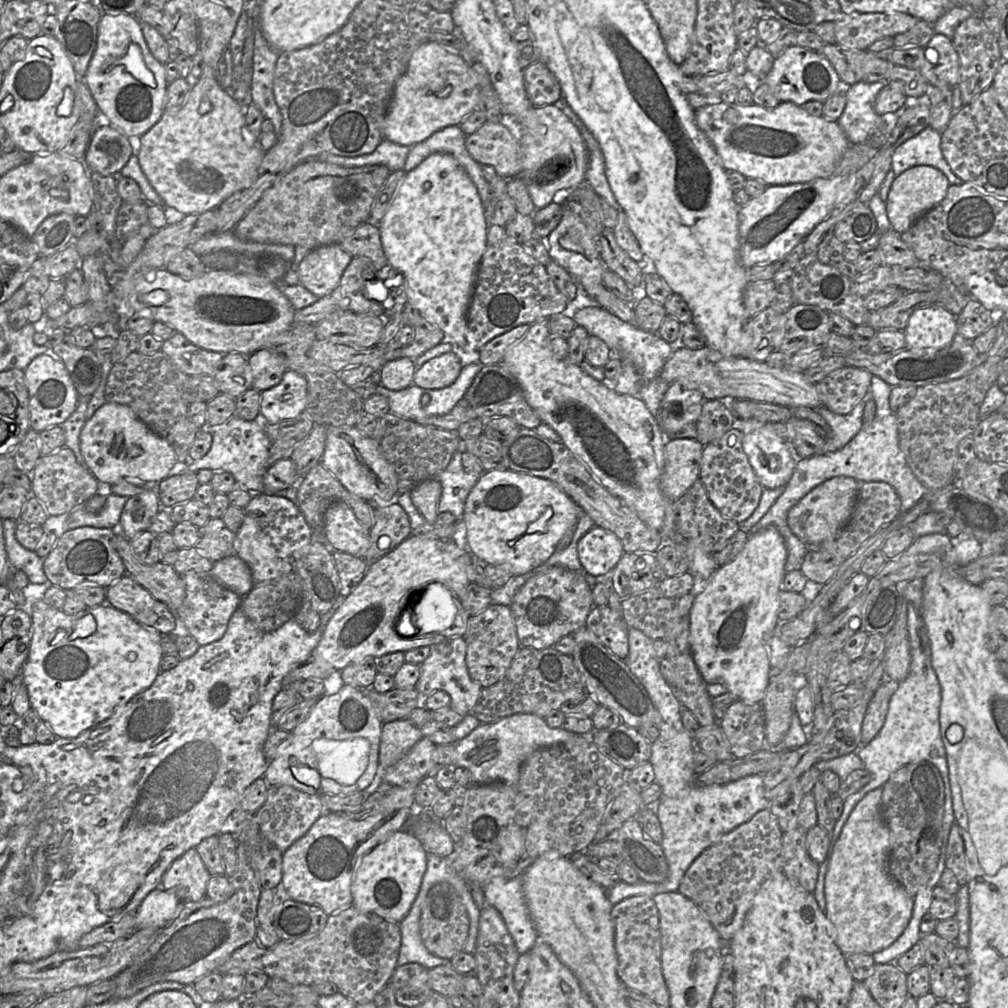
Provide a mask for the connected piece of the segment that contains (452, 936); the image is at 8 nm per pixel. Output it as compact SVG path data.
M443 881L434 884L427 893L420 917L420 933L425 947L431 954L450 960L463 950L468 930L468 915L454 887Z

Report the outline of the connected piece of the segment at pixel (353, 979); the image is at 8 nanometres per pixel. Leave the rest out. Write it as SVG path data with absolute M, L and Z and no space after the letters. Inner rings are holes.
M354 906L344 908L329 915L325 928L314 935L296 940L280 940L274 946L262 947L255 939L236 949L226 961L216 968L215 973L246 974L251 969L259 969L270 978L281 978L291 984L313 985L329 981L338 987L338 992L357 1004L373 1001L375 996L390 981L401 947L401 932L398 923L388 922L375 913L365 914Z

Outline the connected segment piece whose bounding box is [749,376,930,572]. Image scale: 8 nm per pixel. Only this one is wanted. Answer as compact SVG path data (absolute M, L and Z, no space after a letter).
M873 376L870 386L870 393L876 404L876 415L873 422L868 426L863 425L860 432L838 451L797 459L793 475L785 486L784 492L749 533L760 531L769 526L777 528L787 549L786 572L799 570L807 552L807 545L791 532L787 524L788 512L806 494L823 482L834 477L845 476L851 477L859 483L888 483L895 489L901 499L901 513L911 510L930 491L915 476L901 450L897 416L890 407L891 391L892 387L890 385L881 378Z

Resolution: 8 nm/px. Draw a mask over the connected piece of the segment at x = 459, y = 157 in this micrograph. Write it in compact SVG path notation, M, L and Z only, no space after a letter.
M459 125L447 126L433 133L426 140L411 147L402 170L406 173L413 170L431 154L449 154L467 172L485 208L489 198L489 182L483 177L480 164L468 153L465 146L466 137L466 134L463 133Z

